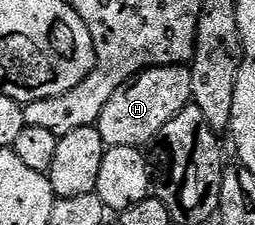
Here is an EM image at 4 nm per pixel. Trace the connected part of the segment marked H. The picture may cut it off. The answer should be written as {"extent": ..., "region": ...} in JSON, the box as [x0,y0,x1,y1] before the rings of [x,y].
{"extent":[95,63,191,148],"region":[[[167,63],[162,67],[147,67],[138,71],[129,82],[125,83],[111,97],[103,111],[99,113],[95,124],[106,148],[135,147],[144,148],[144,143],[152,144],[161,134],[163,125],[171,117],[190,106],[191,73],[189,67],[180,63]]]}

